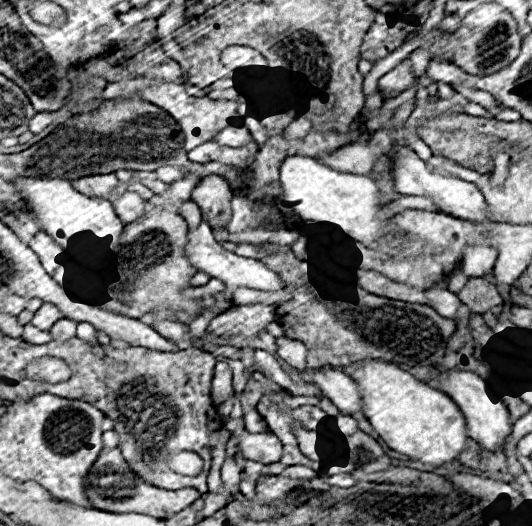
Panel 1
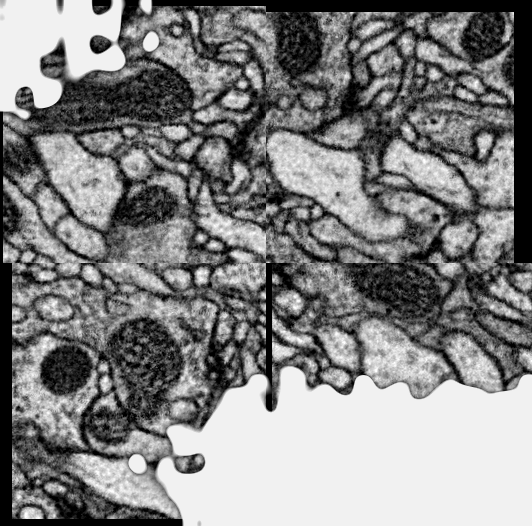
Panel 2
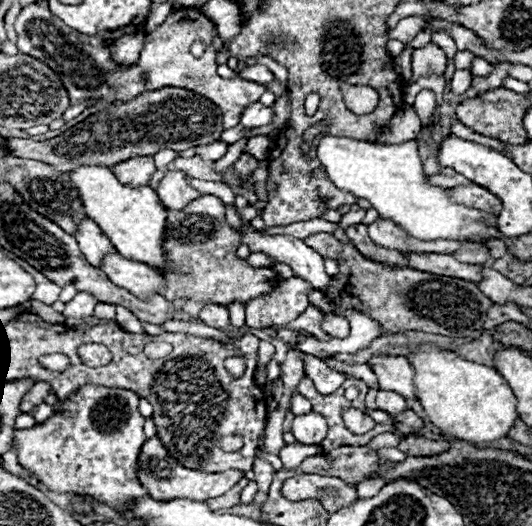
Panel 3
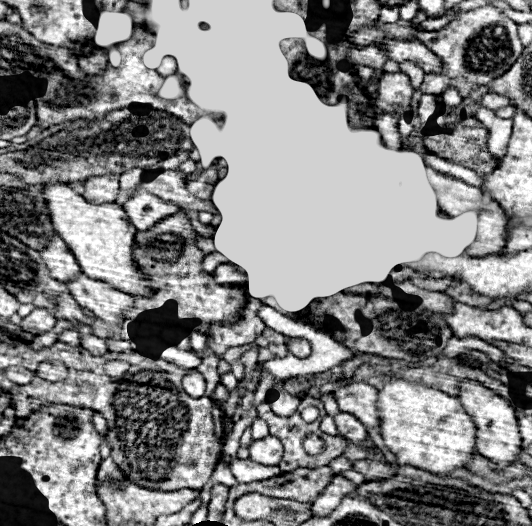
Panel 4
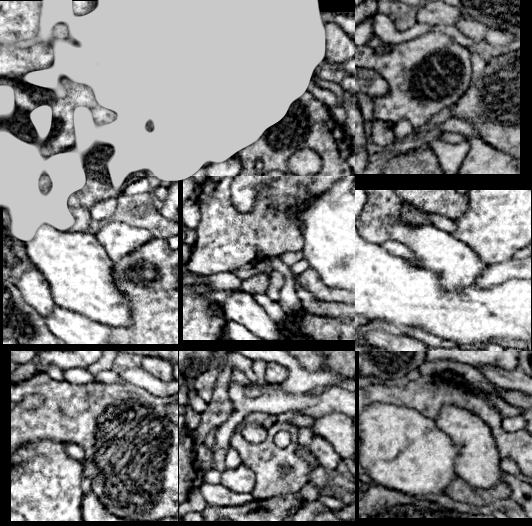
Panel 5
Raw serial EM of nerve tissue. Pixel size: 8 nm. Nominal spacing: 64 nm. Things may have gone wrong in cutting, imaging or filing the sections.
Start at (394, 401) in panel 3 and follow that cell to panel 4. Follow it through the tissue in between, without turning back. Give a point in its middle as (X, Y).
(349, 428)

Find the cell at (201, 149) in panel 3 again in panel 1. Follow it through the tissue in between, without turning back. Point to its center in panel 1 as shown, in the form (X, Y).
(167, 175)

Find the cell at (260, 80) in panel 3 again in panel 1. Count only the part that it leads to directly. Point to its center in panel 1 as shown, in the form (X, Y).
(227, 94)

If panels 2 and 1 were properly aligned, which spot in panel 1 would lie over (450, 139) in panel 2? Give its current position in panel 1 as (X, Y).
(466, 156)

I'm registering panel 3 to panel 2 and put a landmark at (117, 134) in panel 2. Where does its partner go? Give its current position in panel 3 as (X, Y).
(148, 162)

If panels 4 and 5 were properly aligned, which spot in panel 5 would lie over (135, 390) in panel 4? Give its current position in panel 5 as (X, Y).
(116, 419)

